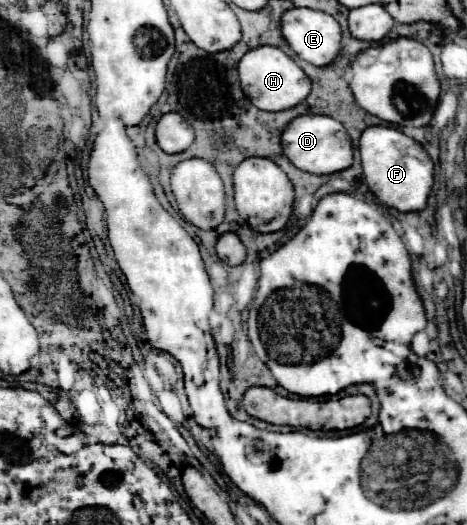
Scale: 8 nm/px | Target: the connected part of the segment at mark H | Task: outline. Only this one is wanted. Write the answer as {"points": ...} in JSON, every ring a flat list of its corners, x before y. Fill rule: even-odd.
{"points":[[260,46,246,52,238,64,238,72,244,94,260,110,270,110,270,112,288,110,300,104,310,94,310,80,304,74,304,70,276,46]]}

